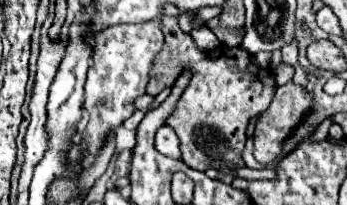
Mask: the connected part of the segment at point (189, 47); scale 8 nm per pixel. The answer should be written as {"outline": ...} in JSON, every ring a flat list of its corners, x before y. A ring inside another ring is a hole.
{"outline":[[163,17,161,23,165,45,155,57,147,93,157,95,165,87,171,87,183,69,193,71,191,83,167,119,167,125,171,125,179,135,183,161,197,171,207,171,209,167,241,167,247,123,253,115,263,113,269,107,277,89,275,79,271,77,273,73,251,63,251,55,241,47,219,45,213,51,199,51,191,37,181,33,175,17]]}

